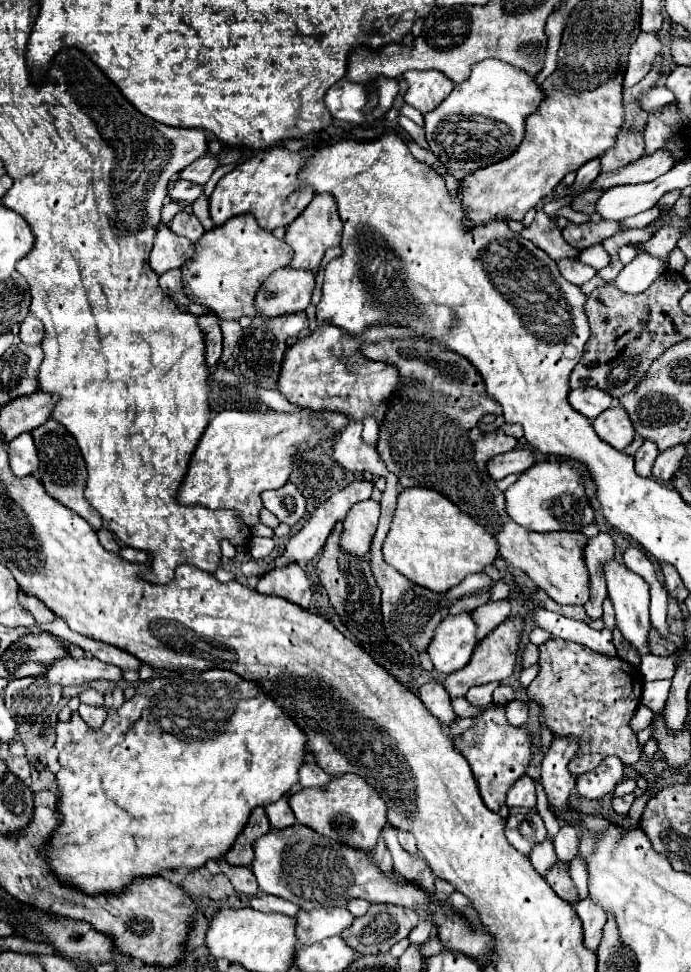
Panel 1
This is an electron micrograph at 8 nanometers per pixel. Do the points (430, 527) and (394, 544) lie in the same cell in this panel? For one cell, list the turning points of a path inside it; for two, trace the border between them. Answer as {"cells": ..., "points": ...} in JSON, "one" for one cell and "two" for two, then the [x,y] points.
{"cells":"one","points":[[410,531]]}

